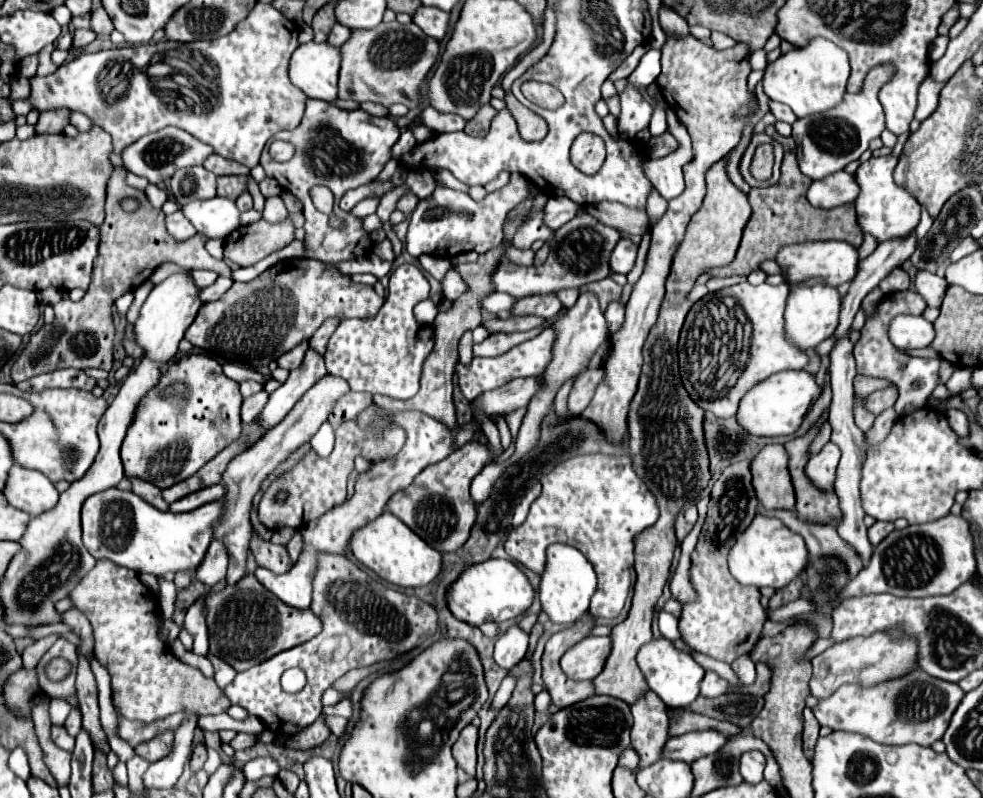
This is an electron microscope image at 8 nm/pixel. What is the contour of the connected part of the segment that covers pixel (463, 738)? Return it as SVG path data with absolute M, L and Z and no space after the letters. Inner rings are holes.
M468 725L462 729L458 741L452 747L458 767L462 767L468 775L476 773L476 743L478 743L478 727Z

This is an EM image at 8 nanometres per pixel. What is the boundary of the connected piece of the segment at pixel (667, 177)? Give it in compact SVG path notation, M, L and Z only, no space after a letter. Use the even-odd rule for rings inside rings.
M668 109L668 131L678 141L678 149L662 159L646 161L646 175L650 177L654 189L666 199L676 199L684 191L684 175L682 165L692 157L692 143L686 127L678 121L678 117Z

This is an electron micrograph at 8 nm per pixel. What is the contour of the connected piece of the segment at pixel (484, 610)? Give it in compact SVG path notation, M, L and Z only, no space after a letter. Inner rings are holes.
M488 559L484 563L468 567L458 581L454 581L448 593L448 605L454 617L468 625L482 625L488 621L502 623L514 621L524 615L534 603L534 587L530 585L528 577L508 559Z

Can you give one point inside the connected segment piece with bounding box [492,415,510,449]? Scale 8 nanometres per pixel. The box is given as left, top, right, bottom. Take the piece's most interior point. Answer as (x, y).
(498, 419)

